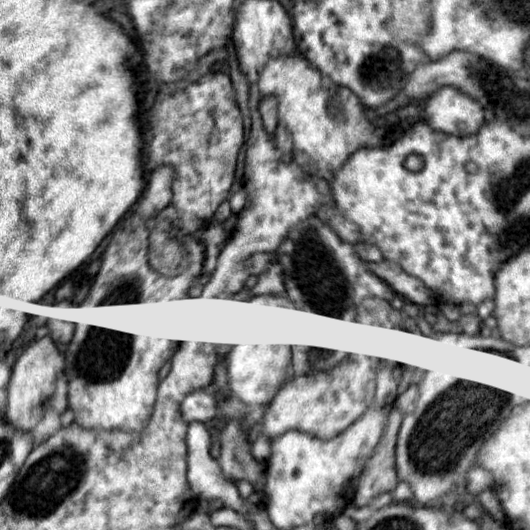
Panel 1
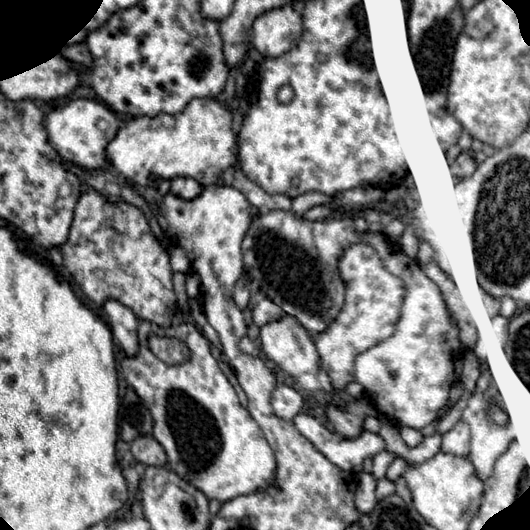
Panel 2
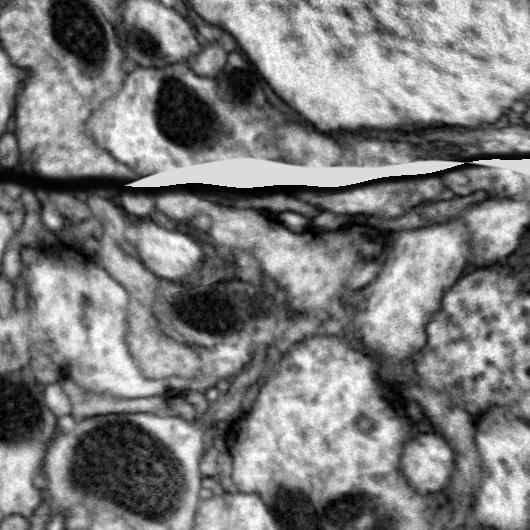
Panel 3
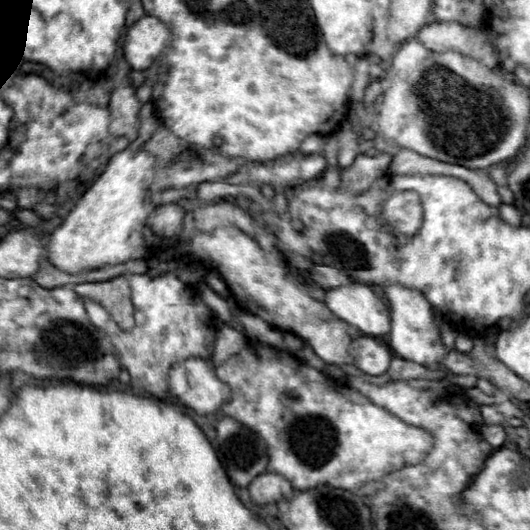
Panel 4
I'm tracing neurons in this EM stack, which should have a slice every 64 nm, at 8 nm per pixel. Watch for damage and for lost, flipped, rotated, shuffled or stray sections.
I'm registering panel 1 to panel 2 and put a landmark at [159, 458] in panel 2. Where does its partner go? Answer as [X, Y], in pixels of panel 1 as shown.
[62, 338]

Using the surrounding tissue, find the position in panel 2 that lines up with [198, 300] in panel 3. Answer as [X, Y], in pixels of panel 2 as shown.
[301, 305]

